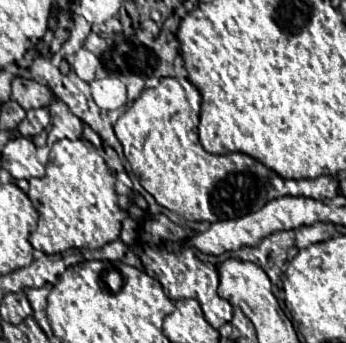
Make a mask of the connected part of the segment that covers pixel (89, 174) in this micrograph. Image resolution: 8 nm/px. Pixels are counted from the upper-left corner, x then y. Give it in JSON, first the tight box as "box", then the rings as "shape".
{"box":[29,139,125,253],"shape":[[[61,139],[51,147],[47,173],[43,179],[29,179],[29,199],[39,211],[39,225],[29,243],[43,253],[63,253],[67,249],[99,249],[119,239],[125,217],[115,193],[115,175],[107,167],[103,153],[83,139]]]}

